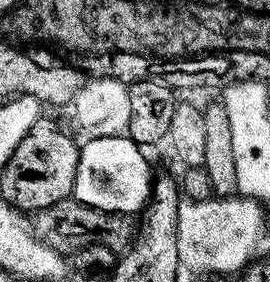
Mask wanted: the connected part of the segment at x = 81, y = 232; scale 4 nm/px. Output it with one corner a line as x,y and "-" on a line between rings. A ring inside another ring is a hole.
74,196
57,200
57,204
49,204
49,208
34,211
29,219
36,237
64,256
74,255
77,247
94,242
105,244
105,248
110,250
123,252
134,242
137,233
137,222
132,215
105,212
89,204
81,204

